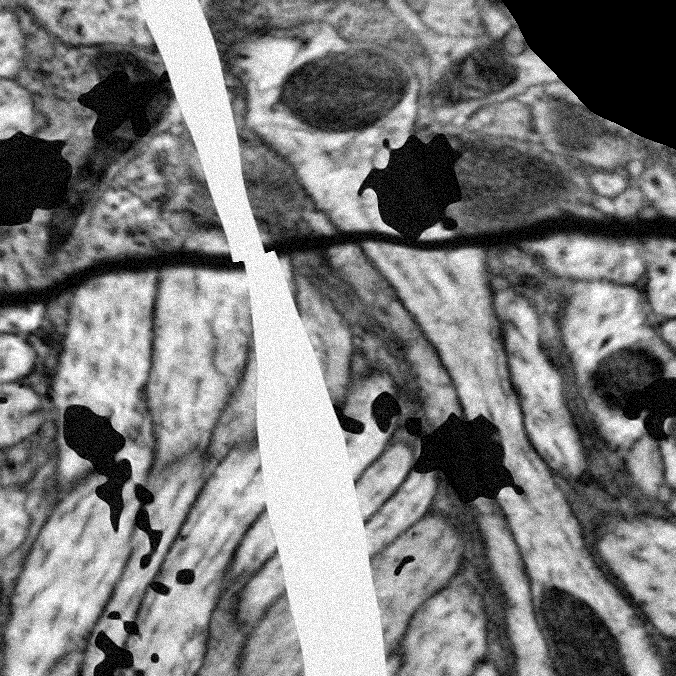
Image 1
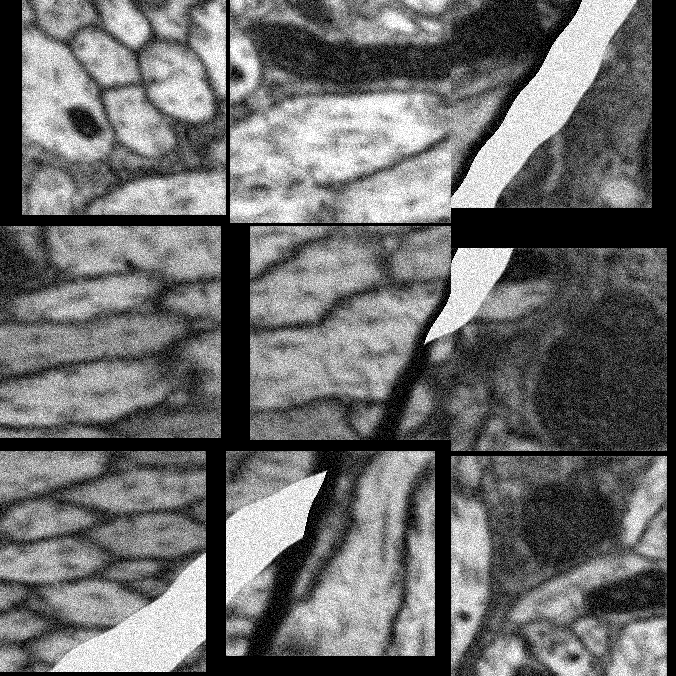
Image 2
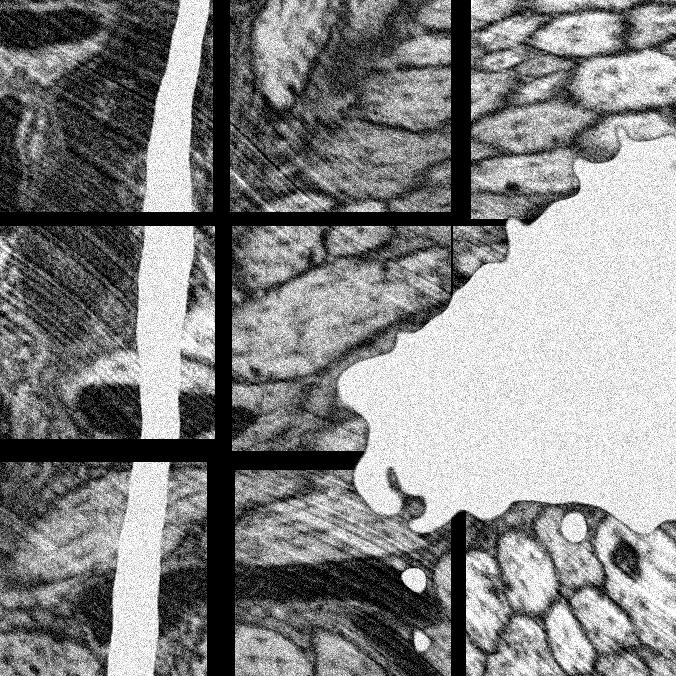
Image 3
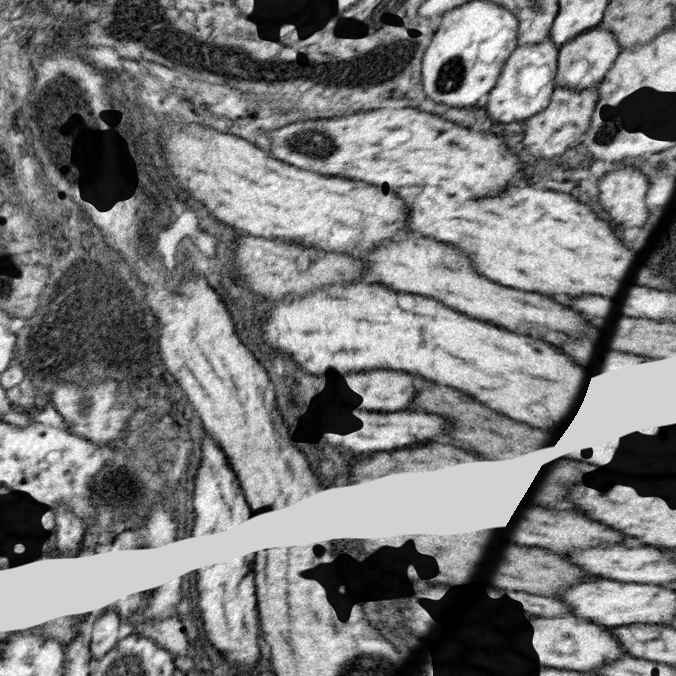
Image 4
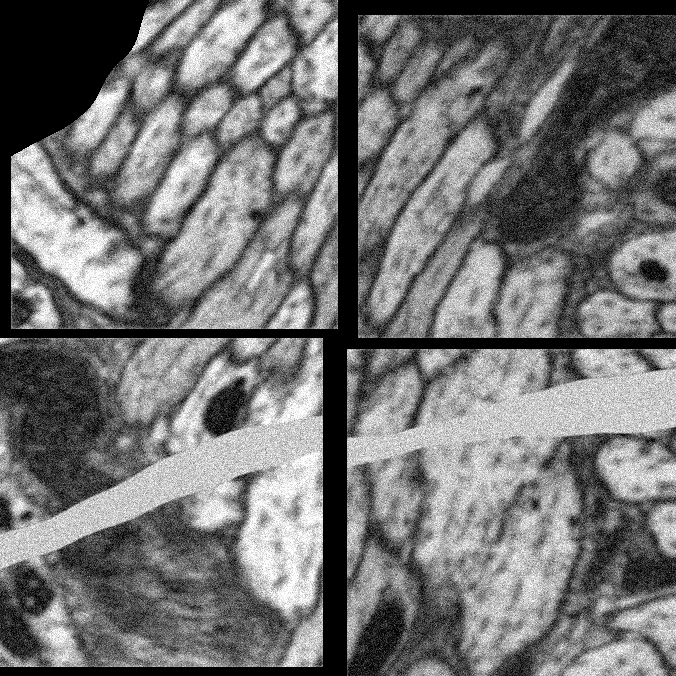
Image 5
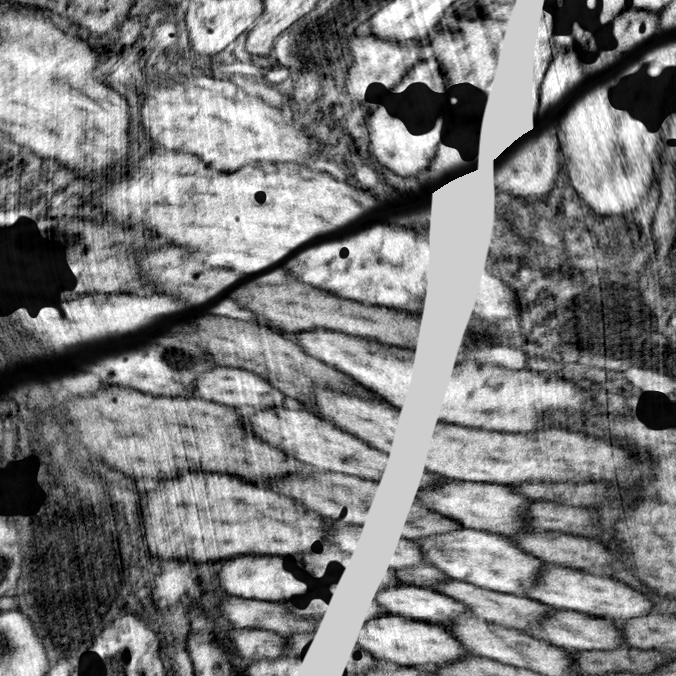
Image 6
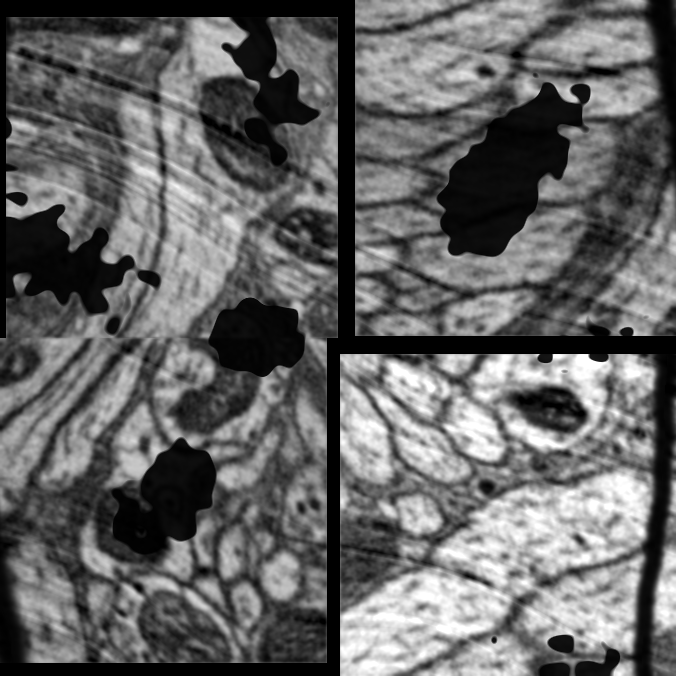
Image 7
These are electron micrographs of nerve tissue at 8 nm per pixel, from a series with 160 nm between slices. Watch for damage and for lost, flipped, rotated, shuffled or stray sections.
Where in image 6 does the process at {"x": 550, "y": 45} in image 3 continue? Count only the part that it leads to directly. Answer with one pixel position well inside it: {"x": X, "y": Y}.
{"x": 414, "y": 602}

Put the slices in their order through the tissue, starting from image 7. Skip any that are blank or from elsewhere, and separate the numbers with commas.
7, 1, 4, 2, 3, 5, 6

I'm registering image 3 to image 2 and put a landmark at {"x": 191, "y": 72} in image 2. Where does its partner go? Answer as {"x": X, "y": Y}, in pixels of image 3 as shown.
{"x": 526, "y": 598}

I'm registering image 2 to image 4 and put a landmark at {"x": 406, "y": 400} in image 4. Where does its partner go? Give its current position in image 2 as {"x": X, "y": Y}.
{"x": 321, "y": 420}

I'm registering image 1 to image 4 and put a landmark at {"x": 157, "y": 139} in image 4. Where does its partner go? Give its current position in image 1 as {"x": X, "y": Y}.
{"x": 273, "y": 163}

